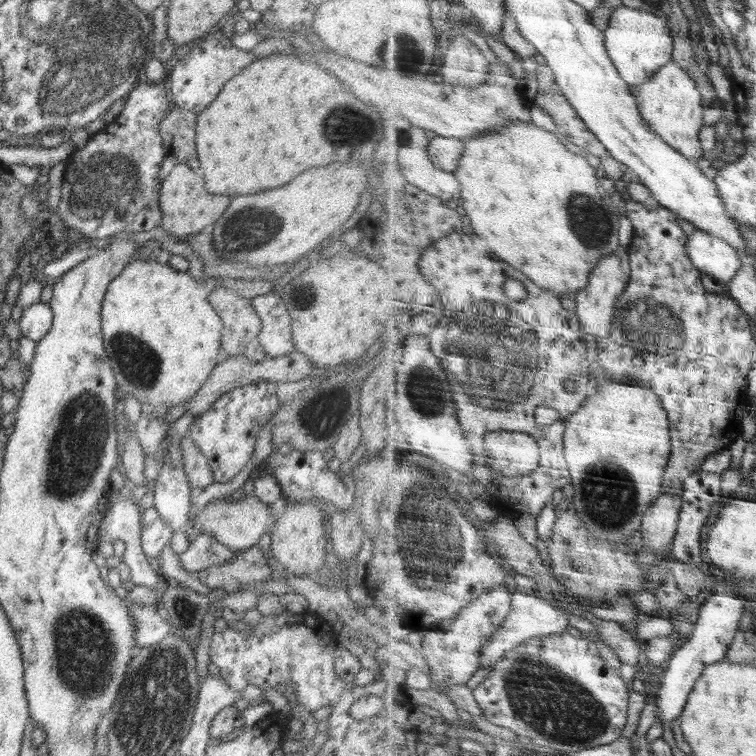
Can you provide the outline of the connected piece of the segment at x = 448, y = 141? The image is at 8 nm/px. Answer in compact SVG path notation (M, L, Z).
M433 135L429 146L429 153L438 168L456 172L460 168L467 146L461 138Z

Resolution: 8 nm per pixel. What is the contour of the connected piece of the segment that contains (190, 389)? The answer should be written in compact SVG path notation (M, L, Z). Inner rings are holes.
M138 255L133 258L131 262L116 276L114 280L108 285L101 310L101 329L102 340L106 351L106 356L110 359L110 364L118 382L118 388L126 395L136 398L140 403L148 402L154 407L169 408L189 401L193 394L198 392L198 389L208 380L212 369L220 362L222 358L221 338L222 319L218 316L215 308L209 303L208 290L197 282L194 277L191 277L187 272L178 272L172 270L168 265L159 264L156 261L147 262L144 255Z

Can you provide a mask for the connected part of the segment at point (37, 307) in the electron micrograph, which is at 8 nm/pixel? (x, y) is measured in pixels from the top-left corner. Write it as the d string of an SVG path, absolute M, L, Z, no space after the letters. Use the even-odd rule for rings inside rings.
M40 301L23 309L19 329L22 336L37 343L49 331L52 323L53 310L48 303Z

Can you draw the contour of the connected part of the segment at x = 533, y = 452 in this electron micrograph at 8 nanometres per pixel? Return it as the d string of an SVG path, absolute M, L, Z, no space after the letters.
M491 432L486 436L488 467L508 478L528 476L541 465L540 448L527 432Z

